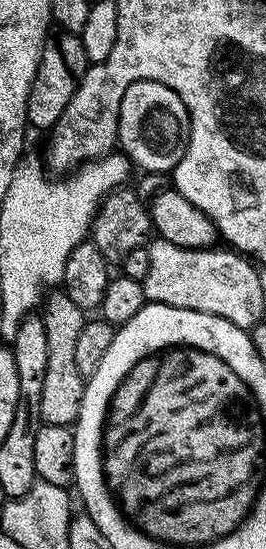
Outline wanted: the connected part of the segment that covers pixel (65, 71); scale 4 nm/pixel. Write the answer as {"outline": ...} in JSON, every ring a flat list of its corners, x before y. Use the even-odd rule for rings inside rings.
{"outline":[[54,31,47,36,40,55,38,70,28,95,26,120,31,130,53,130,54,124,60,119,60,115,64,115,64,109,72,103,72,97,76,95,78,85,82,82,87,68,88,62,84,55,84,43,79,34]]}

